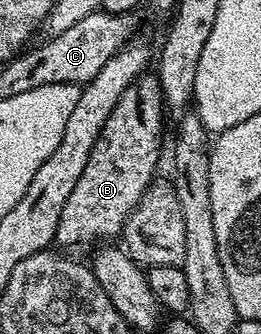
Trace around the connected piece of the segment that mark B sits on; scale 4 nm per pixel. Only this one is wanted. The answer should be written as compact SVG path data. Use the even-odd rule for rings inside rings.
M146 73L133 80L133 86L126 89L123 97L119 97L115 109L111 109L111 115L107 117L91 149L91 155L87 157L87 166L83 173L79 173L79 181L75 181L71 197L67 197L67 205L63 205L55 240L58 248L69 249L65 247L109 241L112 240L109 239L112 235L120 236L124 232L127 217L137 207L137 202L141 200L149 184L154 182L156 175L153 174L157 171L157 158L161 155L161 130L165 127L165 119L167 120L167 108L156 74Z

